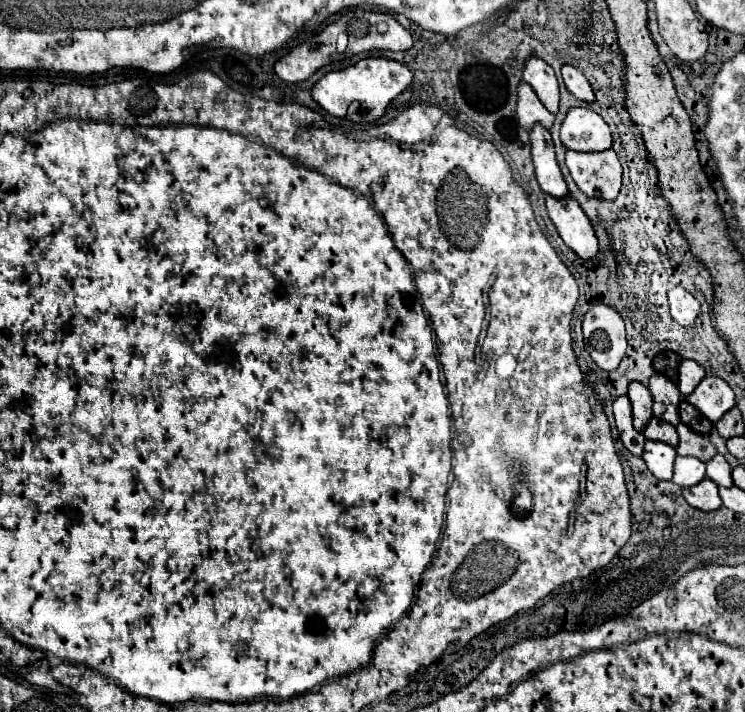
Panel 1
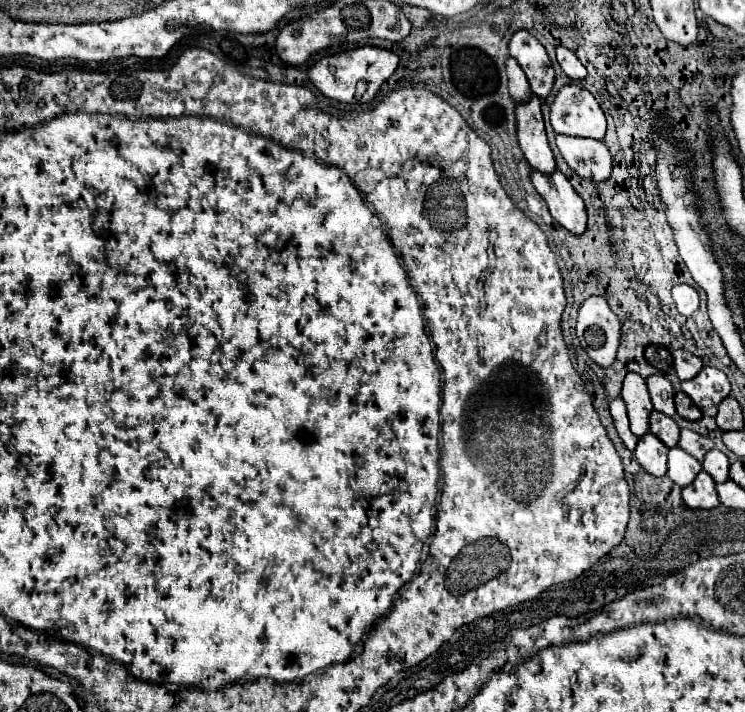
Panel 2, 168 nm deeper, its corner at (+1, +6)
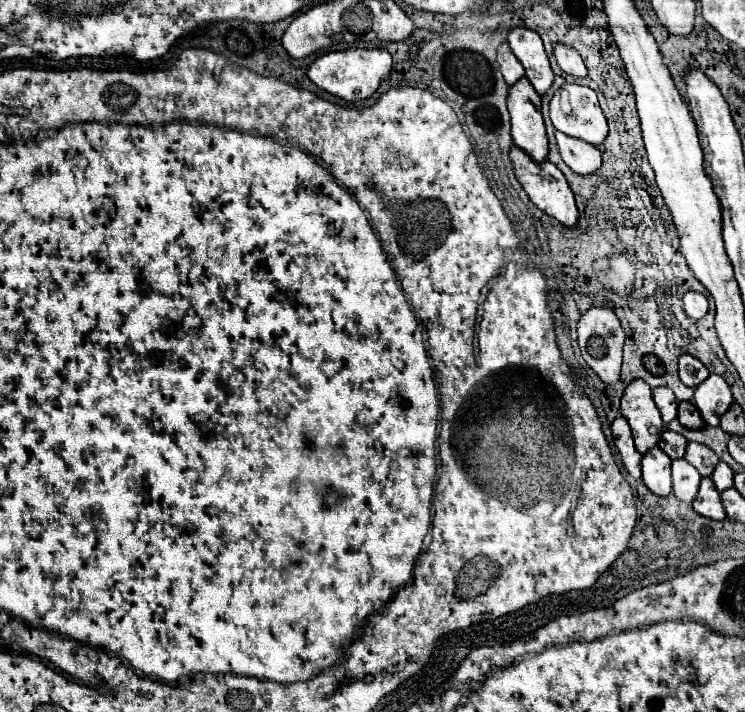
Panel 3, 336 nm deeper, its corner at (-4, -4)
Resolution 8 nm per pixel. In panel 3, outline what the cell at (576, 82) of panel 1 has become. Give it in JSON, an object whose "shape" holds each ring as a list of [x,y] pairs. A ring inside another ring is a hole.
{"shape":[[[555,44],[553,48],[553,54],[555,54],[555,60],[557,64],[561,66],[563,72],[571,74],[571,76],[577,76],[577,78],[585,78],[587,76],[587,68],[579,56],[579,52],[571,46],[565,46],[565,44]]]}

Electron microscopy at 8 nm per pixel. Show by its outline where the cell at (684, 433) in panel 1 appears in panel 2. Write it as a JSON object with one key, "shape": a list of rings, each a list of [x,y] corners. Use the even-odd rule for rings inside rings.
{"shape":[[[682,430],[682,432],[680,432],[680,442],[678,442],[678,446],[680,446],[682,450],[686,450],[688,454],[692,454],[694,458],[698,458],[700,462],[702,462],[702,458],[704,458],[704,454],[714,448],[714,444],[712,444],[710,438],[702,436],[702,434],[696,434],[696,432],[692,432],[692,430]]]}

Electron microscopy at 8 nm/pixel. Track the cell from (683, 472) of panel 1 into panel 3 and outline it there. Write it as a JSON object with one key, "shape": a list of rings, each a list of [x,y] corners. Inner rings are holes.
{"shape":[[[673,460],[673,494],[691,504],[697,496],[697,488],[701,482],[701,474],[685,460]]]}

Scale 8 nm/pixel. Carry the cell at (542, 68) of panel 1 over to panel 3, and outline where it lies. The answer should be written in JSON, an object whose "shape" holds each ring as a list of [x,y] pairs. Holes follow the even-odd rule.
{"shape":[[[513,26],[509,28],[507,42],[513,54],[521,60],[525,76],[529,78],[533,88],[539,94],[545,94],[553,82],[553,70],[549,66],[549,58],[545,54],[539,34],[527,26]]]}

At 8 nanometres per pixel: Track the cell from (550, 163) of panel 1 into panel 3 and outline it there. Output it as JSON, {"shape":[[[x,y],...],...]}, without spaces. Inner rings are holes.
{"shape":[[[527,78],[509,86],[507,108],[511,114],[513,142],[523,148],[535,162],[547,160],[547,136],[541,118],[541,96]]]}

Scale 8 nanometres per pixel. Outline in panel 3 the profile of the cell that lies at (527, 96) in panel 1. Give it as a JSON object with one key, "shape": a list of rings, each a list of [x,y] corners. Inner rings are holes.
{"shape":[[[503,42],[497,48],[497,62],[499,62],[501,74],[503,74],[503,78],[505,78],[507,84],[515,84],[515,80],[519,80],[519,78],[525,76],[525,70],[523,70],[521,62],[515,58],[515,54],[511,52],[511,48],[509,48],[507,42]]]}

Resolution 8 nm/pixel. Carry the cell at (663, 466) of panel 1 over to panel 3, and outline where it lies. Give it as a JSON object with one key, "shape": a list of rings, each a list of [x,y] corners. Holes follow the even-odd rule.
{"shape":[[[659,446],[643,454],[643,482],[657,496],[671,494],[671,458]]]}

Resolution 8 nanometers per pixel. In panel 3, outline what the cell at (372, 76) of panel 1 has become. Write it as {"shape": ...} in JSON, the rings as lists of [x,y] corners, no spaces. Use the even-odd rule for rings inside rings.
{"shape":[[[347,48],[343,52],[327,52],[319,56],[309,66],[307,76],[311,78],[311,82],[327,90],[329,94],[343,98],[347,102],[357,102],[369,98],[379,88],[379,82],[391,72],[391,66],[391,54],[383,48]]]}

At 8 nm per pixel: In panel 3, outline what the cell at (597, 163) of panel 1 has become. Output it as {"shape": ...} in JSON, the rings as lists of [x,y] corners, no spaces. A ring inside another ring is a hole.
{"shape":[[[555,130],[555,140],[559,146],[559,154],[563,162],[577,174],[593,174],[601,166],[601,152],[585,140],[565,136],[563,132]]]}

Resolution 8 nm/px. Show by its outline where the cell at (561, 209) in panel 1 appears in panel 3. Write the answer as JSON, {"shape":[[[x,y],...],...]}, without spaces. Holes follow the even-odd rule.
{"shape":[[[513,144],[511,150],[509,150],[509,158],[511,158],[511,162],[513,162],[515,178],[519,180],[519,184],[521,184],[523,190],[527,192],[529,200],[531,200],[539,210],[543,210],[547,216],[559,220],[561,224],[565,224],[565,226],[575,226],[579,212],[577,212],[573,192],[571,192],[569,184],[567,184],[563,172],[561,172],[555,164],[551,164],[549,160],[545,160],[545,162],[535,162],[535,160],[531,160],[531,158],[529,158],[521,148],[517,148],[515,144]]]}

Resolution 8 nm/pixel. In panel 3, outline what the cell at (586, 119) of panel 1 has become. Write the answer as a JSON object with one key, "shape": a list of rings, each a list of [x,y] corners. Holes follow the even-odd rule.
{"shape":[[[563,84],[549,102],[549,116],[557,130],[593,146],[599,146],[607,136],[607,120],[589,86]]]}

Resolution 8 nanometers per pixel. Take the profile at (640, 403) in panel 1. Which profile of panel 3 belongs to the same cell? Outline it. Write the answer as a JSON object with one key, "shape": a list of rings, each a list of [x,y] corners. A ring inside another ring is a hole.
{"shape":[[[633,380],[621,398],[621,414],[629,422],[635,448],[639,454],[645,454],[659,442],[663,432],[663,420],[659,408],[653,402],[651,388],[643,380]]]}

